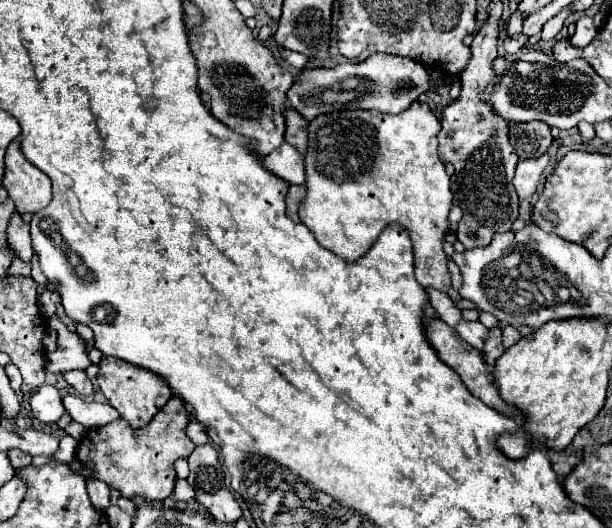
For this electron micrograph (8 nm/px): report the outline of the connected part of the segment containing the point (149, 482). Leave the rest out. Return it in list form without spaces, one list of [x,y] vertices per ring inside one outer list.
[[[170,398],[168,404],[140,430],[128,426],[124,418],[118,418],[102,428],[86,430],[78,440],[76,460],[90,470],[90,480],[106,482],[110,488],[118,490],[124,498],[144,498],[148,502],[166,500],[176,482],[174,462],[178,458],[188,458],[194,450],[194,442],[186,436],[188,412],[180,398]]]

